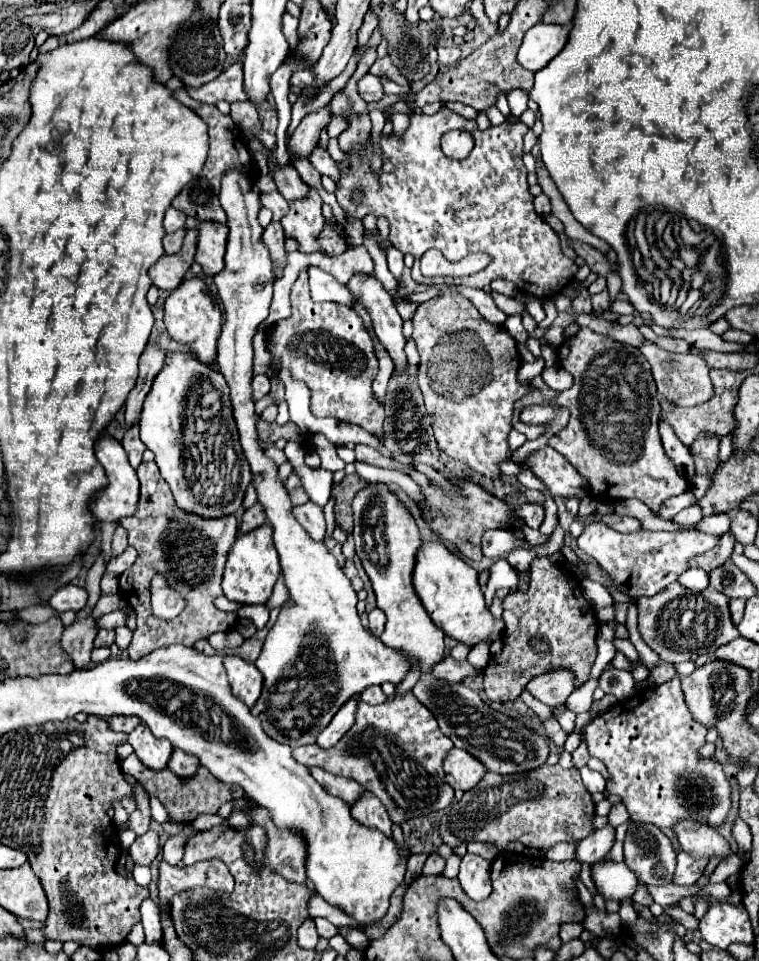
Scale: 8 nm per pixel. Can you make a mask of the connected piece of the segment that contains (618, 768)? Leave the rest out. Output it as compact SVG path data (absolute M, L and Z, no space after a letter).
M672 679L660 687L646 687L632 699L620 701L602 715L594 717L584 729L584 741L592 757L600 759L612 779L608 781L608 793L622 797L632 821L652 821L660 829L672 829L676 819L694 819L706 825L722 825L730 809L730 783L722 771L722 765L714 759L702 761L698 749L704 745L706 727L696 723L684 703L680 679Z

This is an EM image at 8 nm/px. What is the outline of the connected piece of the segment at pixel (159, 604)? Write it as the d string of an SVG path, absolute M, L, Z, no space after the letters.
M164 575L152 579L152 611L158 619L178 617L186 607L186 599L168 585Z

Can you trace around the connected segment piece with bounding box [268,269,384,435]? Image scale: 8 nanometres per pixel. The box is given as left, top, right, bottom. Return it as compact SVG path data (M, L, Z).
M308 269L300 271L290 301L292 317L274 325L274 331L268 335L268 351L274 357L280 357L282 367L290 369L292 379L306 383L314 417L334 417L360 425L372 435L380 433L384 409L372 395L372 381L378 375L378 359L362 317L344 305L312 301L308 295Z

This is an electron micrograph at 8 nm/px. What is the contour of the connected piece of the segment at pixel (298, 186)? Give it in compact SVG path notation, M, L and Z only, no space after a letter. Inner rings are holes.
M290 163L284 167L276 167L274 183L276 183L278 193L282 193L282 197L288 201L300 199L300 195L304 195L304 191L308 191L304 181L298 177L298 171Z

